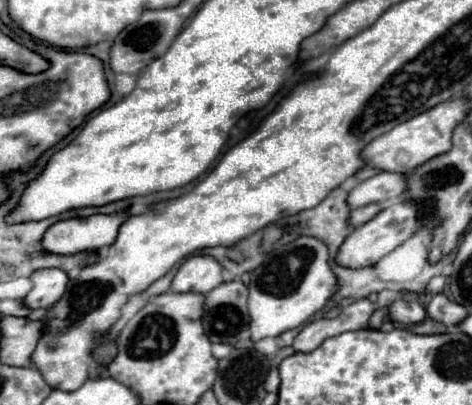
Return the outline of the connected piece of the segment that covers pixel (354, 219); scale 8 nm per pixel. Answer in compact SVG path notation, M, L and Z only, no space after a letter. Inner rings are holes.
M369 204L369 206L363 206L363 208L351 210L351 212L349 212L349 228L357 228L357 226L365 224L365 222L371 220L377 212L379 212L379 206L377 206L377 204Z

